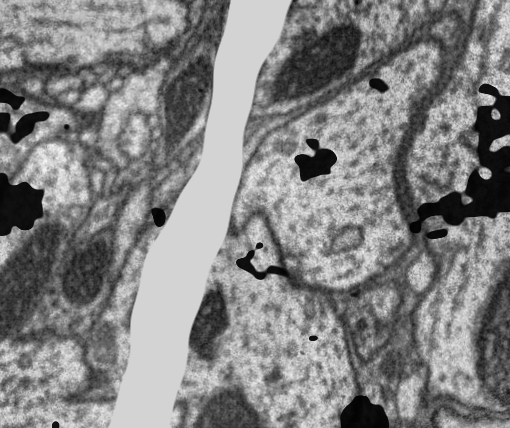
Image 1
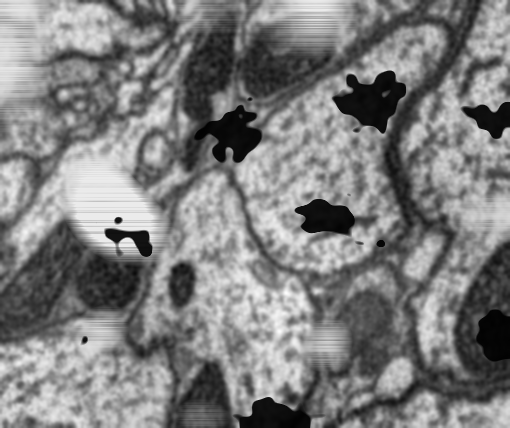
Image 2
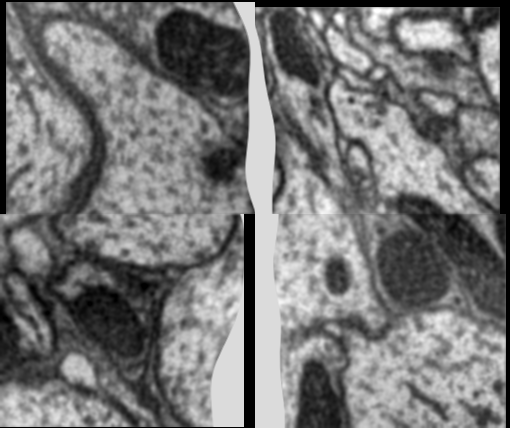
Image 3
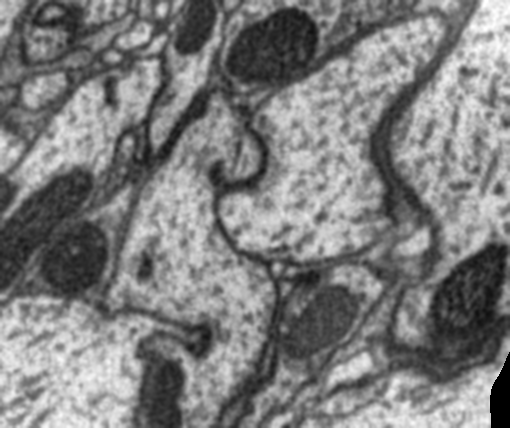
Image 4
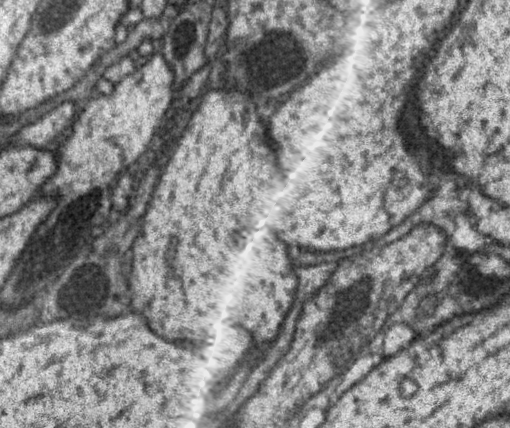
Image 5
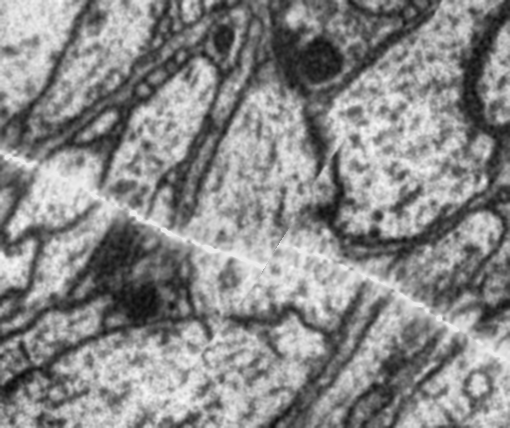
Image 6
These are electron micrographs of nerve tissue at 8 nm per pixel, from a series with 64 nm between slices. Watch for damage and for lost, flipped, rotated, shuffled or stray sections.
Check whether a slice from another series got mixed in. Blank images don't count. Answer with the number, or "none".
none

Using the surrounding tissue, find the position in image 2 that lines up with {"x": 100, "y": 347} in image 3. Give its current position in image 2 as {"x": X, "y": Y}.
{"x": 374, "y": 346}

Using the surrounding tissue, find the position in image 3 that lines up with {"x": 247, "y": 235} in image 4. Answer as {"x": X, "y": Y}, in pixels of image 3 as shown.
{"x": 204, "y": 236}

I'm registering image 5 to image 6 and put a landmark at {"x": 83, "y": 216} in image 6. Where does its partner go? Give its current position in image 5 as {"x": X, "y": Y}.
{"x": 27, "y": 203}

